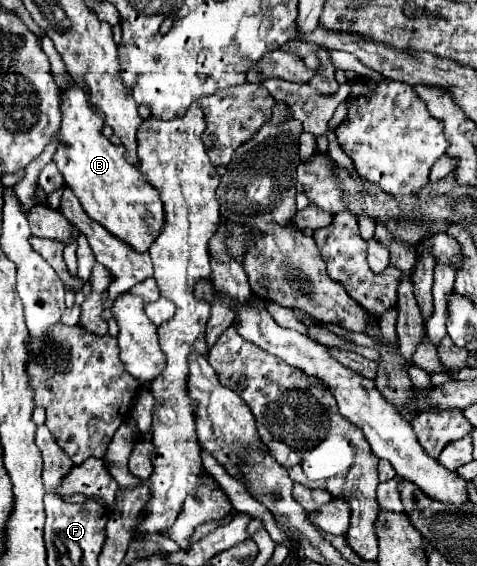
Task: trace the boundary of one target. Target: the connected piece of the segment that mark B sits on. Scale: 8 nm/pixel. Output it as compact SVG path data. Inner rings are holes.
M72 88L72 92L60 96L60 100L62 126L54 162L58 164L66 186L76 194L84 212L92 220L100 222L112 236L126 242L136 252L148 252L164 228L164 208L156 188L144 180L138 166L126 162L124 146L114 146L100 134L104 120L100 120L100 112L92 110L88 104L84 88Z

